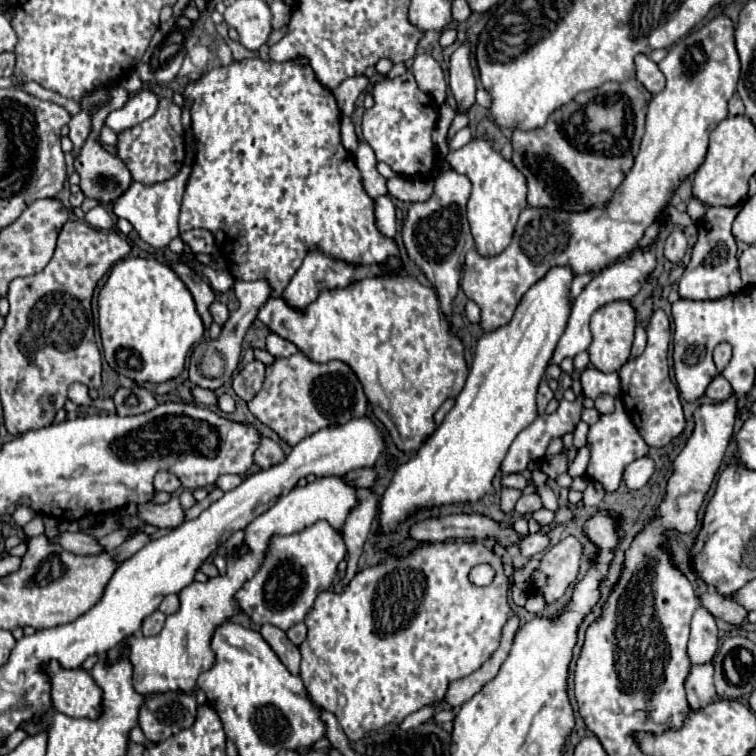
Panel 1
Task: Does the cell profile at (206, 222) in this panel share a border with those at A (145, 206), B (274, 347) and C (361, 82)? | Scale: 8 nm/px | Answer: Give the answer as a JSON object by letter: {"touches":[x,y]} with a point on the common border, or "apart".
{"A":{"touches":[184,189]},"B":"apart","C":{"touches":[336,102]}}

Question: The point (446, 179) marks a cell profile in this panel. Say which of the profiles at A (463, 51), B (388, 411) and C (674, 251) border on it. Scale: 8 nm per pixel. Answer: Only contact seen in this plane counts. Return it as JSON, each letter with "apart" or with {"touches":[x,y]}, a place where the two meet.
{"A":"apart","B":{"touches":[440,307]},"C":"apart"}

